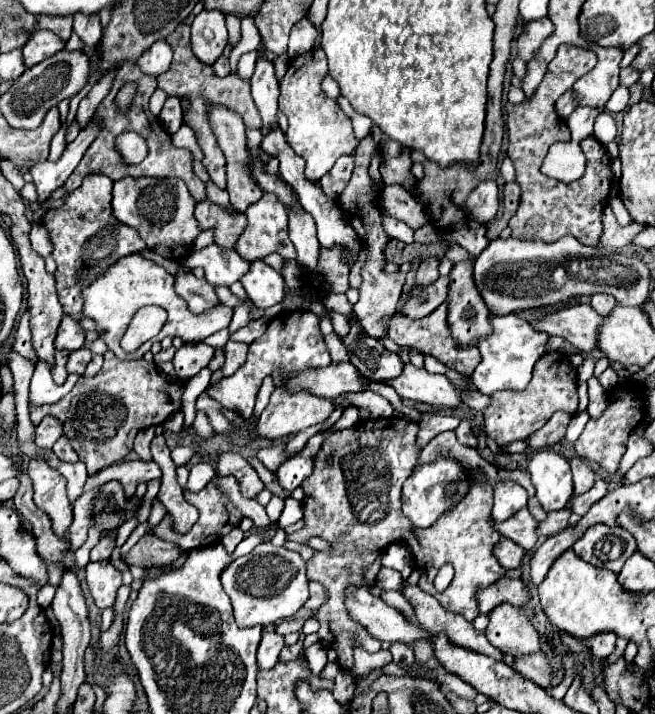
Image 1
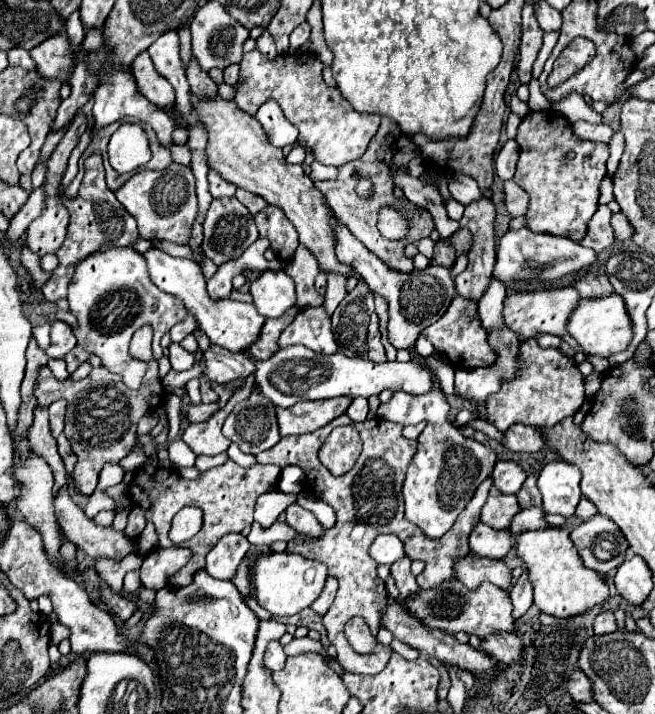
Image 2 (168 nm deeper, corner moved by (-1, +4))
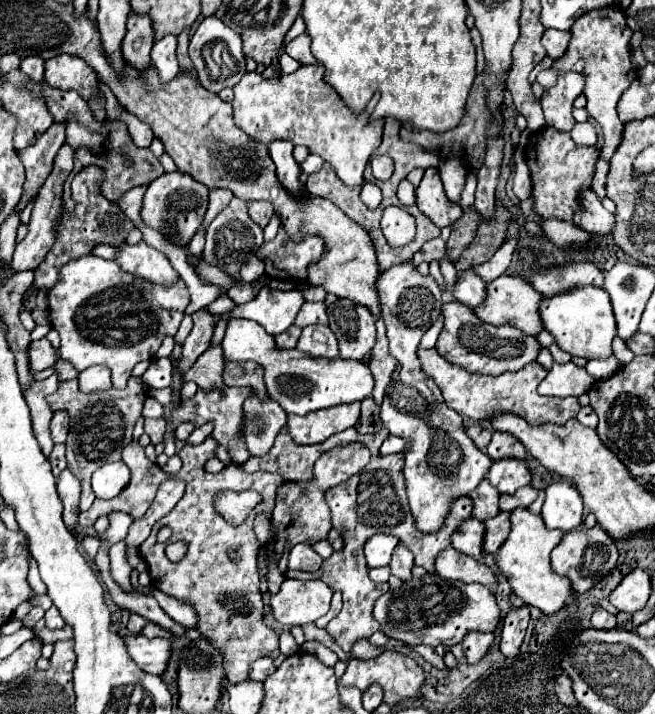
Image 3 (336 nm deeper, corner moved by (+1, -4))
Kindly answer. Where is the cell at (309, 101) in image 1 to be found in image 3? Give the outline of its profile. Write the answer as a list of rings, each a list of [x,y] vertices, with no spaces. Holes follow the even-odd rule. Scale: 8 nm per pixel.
[[[301,65],[295,73],[265,79],[259,73],[245,73],[235,85],[235,123],[261,143],[285,139],[293,145],[305,145],[309,153],[319,155],[335,167],[339,179],[353,187],[363,183],[363,171],[371,153],[381,145],[383,119],[371,119],[379,95],[375,95],[361,113],[351,111],[337,91],[323,81],[321,65]]]

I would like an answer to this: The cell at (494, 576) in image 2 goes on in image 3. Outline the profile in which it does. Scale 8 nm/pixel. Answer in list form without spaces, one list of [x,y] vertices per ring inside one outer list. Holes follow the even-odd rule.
[[[445,547],[435,559],[435,573],[443,575],[443,579],[459,579],[467,583],[481,583],[485,587],[497,585],[495,573],[481,561],[455,551],[453,547]]]

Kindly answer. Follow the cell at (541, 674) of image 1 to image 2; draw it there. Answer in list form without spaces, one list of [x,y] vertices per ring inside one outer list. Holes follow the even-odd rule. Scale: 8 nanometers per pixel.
[[[505,633],[505,635],[489,635],[483,639],[481,649],[485,653],[489,653],[491,657],[495,657],[501,663],[513,665],[521,661],[521,653],[523,653],[523,643],[517,635],[513,633]]]

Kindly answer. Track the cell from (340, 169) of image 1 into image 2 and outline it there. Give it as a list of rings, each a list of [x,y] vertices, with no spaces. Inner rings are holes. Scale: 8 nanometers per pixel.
[[[313,161],[311,165],[311,179],[313,181],[323,181],[323,179],[337,179],[337,167],[331,167],[331,165],[321,165],[317,161]]]

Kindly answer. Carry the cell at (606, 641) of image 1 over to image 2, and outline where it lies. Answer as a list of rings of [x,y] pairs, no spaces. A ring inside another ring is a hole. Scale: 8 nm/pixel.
[[[611,611],[601,613],[601,615],[595,619],[593,627],[595,627],[595,635],[607,635],[607,633],[617,631],[617,625],[615,625],[615,617],[613,617],[613,613],[611,613]]]

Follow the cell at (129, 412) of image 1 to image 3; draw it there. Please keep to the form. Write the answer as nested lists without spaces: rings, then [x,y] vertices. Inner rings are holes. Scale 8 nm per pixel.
[[[131,377],[125,389],[107,389],[93,391],[89,395],[81,393],[77,387],[77,379],[59,383],[59,389],[47,397],[47,403],[53,411],[65,409],[71,417],[71,431],[67,437],[67,467],[81,481],[81,511],[87,511],[95,499],[91,489],[91,475],[95,469],[105,463],[119,461],[121,451],[133,439],[135,421],[141,417],[143,403],[147,399],[147,391],[139,377]]]

